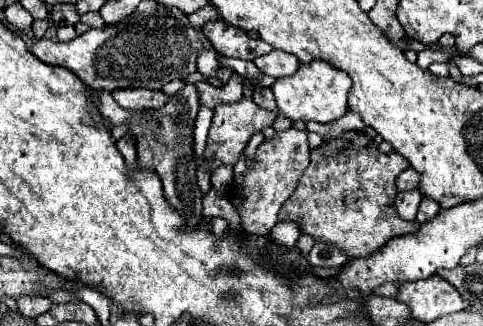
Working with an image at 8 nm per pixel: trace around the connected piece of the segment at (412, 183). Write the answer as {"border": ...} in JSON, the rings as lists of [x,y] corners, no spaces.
{"border":[[[406,169],[406,171],[400,173],[400,177],[398,177],[398,189],[400,189],[400,191],[418,189],[418,183],[420,183],[420,173],[416,173],[414,169]]]}

